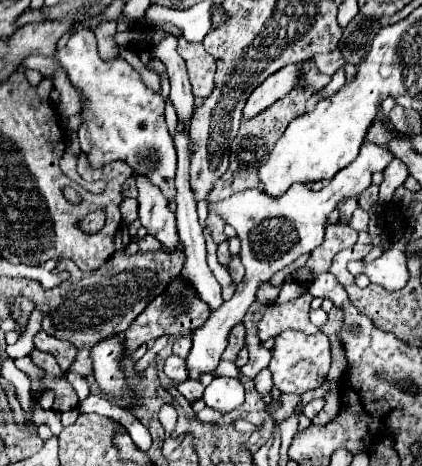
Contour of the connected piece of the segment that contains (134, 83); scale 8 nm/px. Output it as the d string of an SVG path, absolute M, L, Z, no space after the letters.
M82 29L70 37L66 47L60 49L54 59L30 55L22 63L28 69L38 69L44 77L52 77L56 63L60 63L66 69L72 85L82 91L86 103L82 107L84 123L78 129L78 139L92 167L122 159L132 167L134 173L148 175L148 179L164 191L166 199L174 199L176 157L174 141L164 123L164 101L160 93L146 89L140 75L122 57L104 63L98 57L96 35L90 29Z

